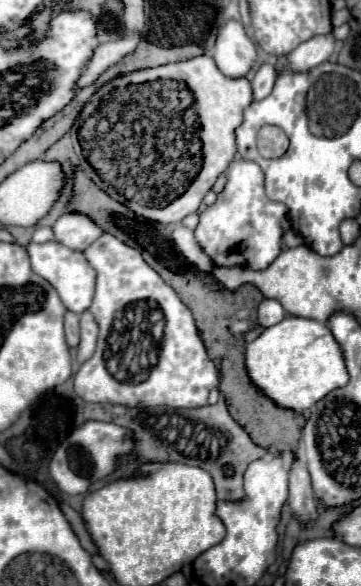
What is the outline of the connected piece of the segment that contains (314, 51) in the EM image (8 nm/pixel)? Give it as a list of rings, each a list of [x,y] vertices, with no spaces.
[[[333,31],[327,35],[315,35],[313,39],[307,39],[287,55],[289,67],[293,71],[309,71],[327,61],[329,55],[333,53],[333,47],[335,47]]]

